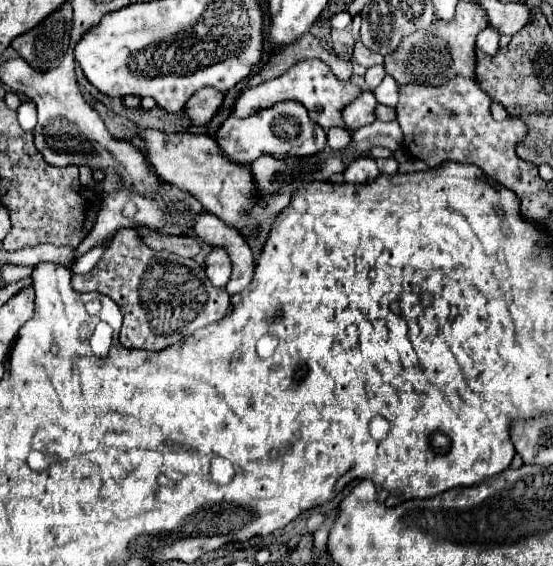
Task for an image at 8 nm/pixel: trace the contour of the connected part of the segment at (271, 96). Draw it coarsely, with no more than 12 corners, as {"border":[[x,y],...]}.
{"border":[[320,59],[242,91],[234,117],[294,99],[322,129],[350,127],[342,111],[362,89]]}

